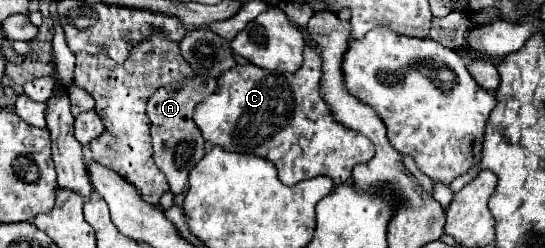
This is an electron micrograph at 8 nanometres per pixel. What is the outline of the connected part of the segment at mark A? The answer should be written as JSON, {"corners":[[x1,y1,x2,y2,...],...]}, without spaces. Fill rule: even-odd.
{"corners":[[197,74,193,80,183,80,175,84,167,84,165,88,159,88,147,102,147,116,151,120,151,140,153,140,153,160,157,168,165,174,171,192,177,196,187,186,189,170,203,158,205,154,205,140,199,132,199,128,193,122,195,106,205,100,209,94,213,94,217,88,215,78]]}

